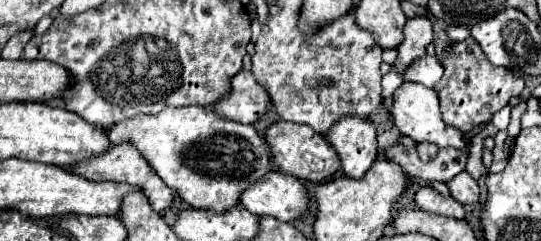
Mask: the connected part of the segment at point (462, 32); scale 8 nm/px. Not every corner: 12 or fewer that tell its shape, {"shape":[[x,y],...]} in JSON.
{"shape":[[447,26],[451,42],[469,38],[471,32],[465,26]]}

